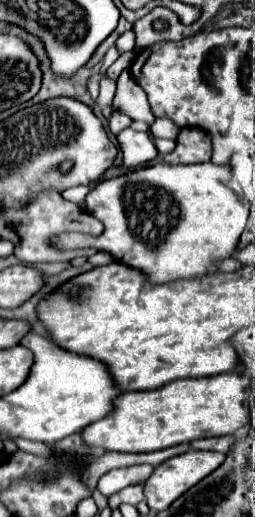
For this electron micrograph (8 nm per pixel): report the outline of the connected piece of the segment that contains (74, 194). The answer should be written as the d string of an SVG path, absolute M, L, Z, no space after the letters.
M76 186L76 188L70 188L70 190L64 190L62 192L62 198L68 200L68 202L82 202L86 198L86 194L90 192L88 186Z

